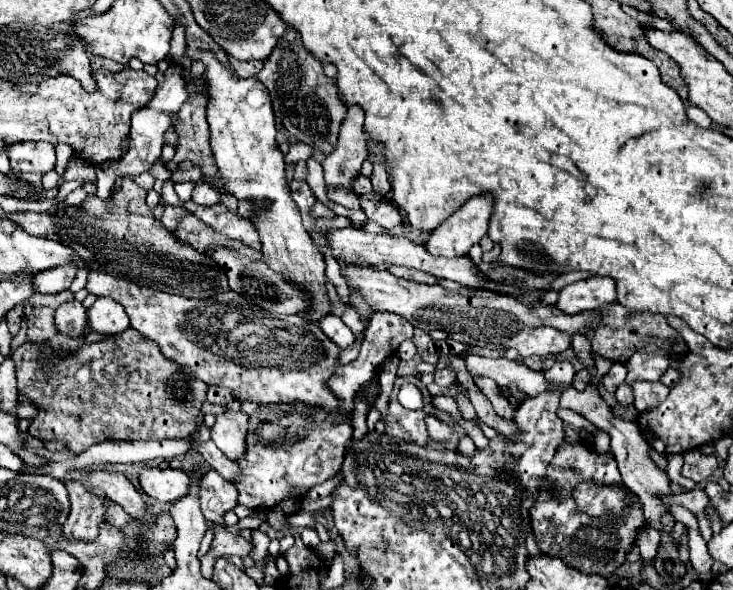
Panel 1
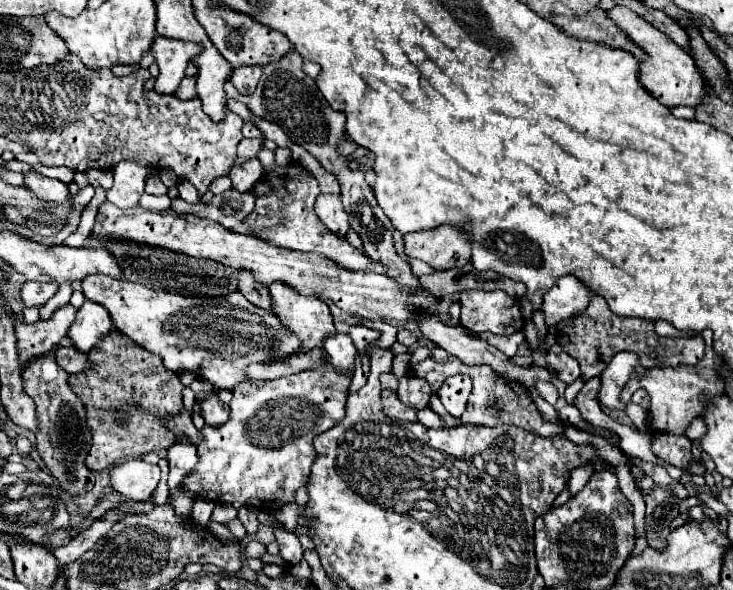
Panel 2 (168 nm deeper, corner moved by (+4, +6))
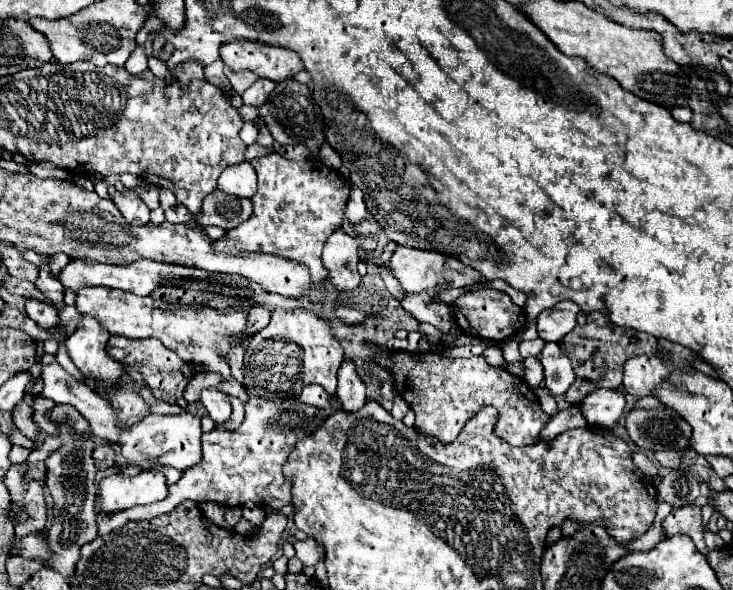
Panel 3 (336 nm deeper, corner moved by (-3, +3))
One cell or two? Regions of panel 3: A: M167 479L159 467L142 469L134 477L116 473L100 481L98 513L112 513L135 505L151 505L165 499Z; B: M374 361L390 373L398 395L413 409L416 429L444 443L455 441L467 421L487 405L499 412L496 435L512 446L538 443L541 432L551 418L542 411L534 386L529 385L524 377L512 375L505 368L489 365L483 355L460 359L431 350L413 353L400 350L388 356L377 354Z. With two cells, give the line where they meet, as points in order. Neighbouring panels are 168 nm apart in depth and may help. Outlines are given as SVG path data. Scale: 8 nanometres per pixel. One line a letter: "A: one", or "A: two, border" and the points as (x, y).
A: one
B: one

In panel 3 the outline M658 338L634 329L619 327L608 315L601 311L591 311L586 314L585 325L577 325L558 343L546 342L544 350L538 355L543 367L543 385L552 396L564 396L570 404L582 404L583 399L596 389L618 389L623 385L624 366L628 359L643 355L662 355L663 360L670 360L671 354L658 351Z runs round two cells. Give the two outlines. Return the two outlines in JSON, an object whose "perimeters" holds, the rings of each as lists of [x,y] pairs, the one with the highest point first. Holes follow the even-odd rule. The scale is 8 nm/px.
{"perimeters":[[[[601,311],[586,314],[585,325],[577,325],[567,333],[557,345],[571,360],[576,380],[565,393],[564,398],[570,404],[582,404],[583,399],[596,389],[618,389],[623,385],[624,366],[628,359],[643,355],[662,355],[670,360],[671,354],[658,351],[658,338],[634,329],[619,327],[608,315]]],[[[546,342],[544,350],[538,355],[538,360],[540,360],[543,367],[543,385],[552,396],[563,396],[569,390],[569,387],[576,380],[576,374],[572,366],[571,360],[564,355],[562,350],[559,349],[557,343]]]]}

